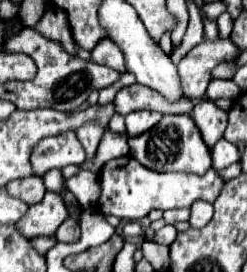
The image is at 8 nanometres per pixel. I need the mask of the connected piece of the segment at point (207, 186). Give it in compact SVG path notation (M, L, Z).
M129 155L109 161L101 169L101 197L95 209L101 215L115 215L119 219L137 221L149 215L151 209L177 209L177 207L191 207L193 201L207 201L213 203L221 193L223 181L215 169L209 169L205 175L191 175L191 173L157 173L149 171Z

